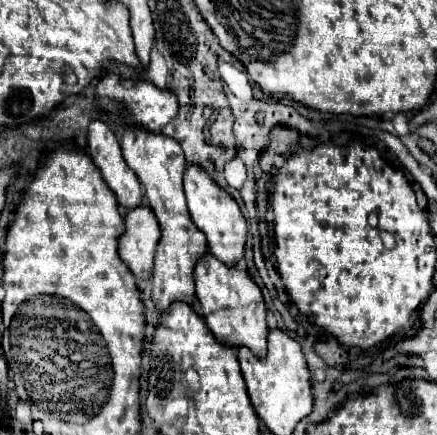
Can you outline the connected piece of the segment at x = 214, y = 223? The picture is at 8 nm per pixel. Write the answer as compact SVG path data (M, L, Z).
M188 164L186 174L184 174L184 192L190 208L190 216L198 230L204 232L208 240L208 248L212 248L212 254L222 260L224 264L238 264L238 260L244 254L244 244L246 244L246 220L240 212L238 202L224 192L212 178L210 174L200 166L200 164Z

